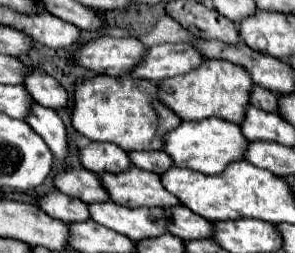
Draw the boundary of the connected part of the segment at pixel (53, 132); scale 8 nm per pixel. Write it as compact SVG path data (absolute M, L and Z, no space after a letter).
M33 103L33 113L29 113L29 117L25 121L31 125L31 129L37 135L41 135L41 139L49 145L49 149L53 151L55 157L63 159L67 155L69 143L67 143L65 125L53 109Z

